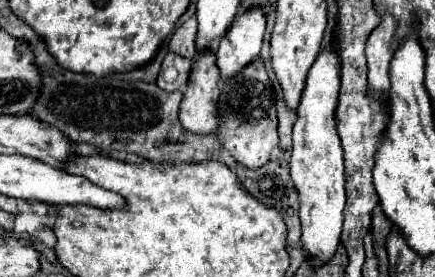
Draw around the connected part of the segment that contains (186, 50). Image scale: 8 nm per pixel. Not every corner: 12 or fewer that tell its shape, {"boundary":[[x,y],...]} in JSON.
{"boundary":[[191,17],[173,33],[169,51],[193,59],[197,19]]}

